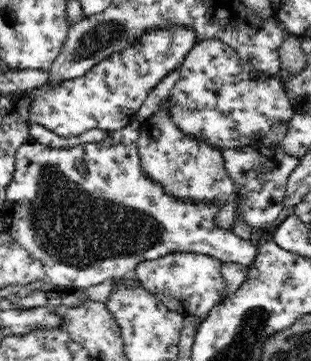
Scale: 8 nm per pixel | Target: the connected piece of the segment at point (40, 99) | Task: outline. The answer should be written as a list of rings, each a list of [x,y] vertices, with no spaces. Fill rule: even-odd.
[[[174,26],[149,30],[134,46],[116,51],[96,63],[84,76],[56,85],[26,91],[31,98],[28,120],[64,138],[78,136],[90,129],[112,131],[124,128],[135,119],[148,92],[172,70],[179,67],[197,44],[194,29]]]

